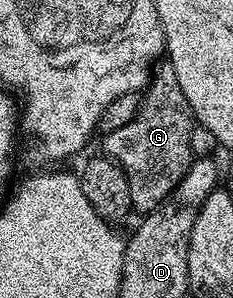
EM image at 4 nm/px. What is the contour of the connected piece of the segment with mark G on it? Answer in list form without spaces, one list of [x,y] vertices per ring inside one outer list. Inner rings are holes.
[[[161,60],[143,90],[134,119],[130,119],[126,127],[118,127],[118,131],[110,131],[102,137],[103,152],[120,164],[126,183],[130,183],[130,203],[136,213],[147,215],[158,208],[192,166],[194,154],[190,135],[193,124],[192,108],[186,95],[182,95],[178,75],[174,75],[171,61]]]

